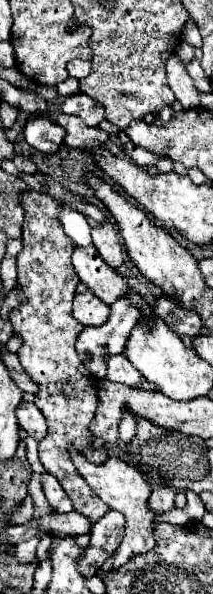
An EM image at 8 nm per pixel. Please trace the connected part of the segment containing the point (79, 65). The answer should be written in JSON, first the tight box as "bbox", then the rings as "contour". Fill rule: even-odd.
{"bbox":[67,60,91,80],"contour":[[[71,60],[67,64],[67,72],[69,72],[69,76],[81,80],[81,78],[85,78],[85,76],[91,74],[91,62],[87,62],[87,60],[85,62],[83,60]]]}

